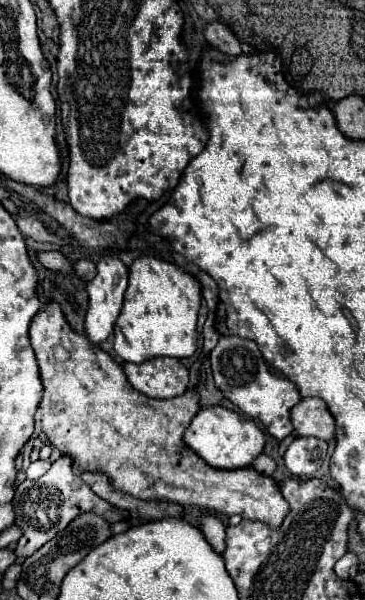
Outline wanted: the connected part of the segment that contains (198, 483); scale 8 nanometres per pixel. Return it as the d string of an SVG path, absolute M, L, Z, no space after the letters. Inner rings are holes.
M55 302L47 304L37 312L37 316L31 320L29 336L37 356L41 382L45 388L39 404L41 430L49 438L49 444L57 448L61 454L69 456L73 464L79 464L79 468L101 468L99 472L107 472L115 490L121 490L145 502L157 500L175 502L181 506L199 506L215 516L239 514L245 520L265 522L269 528L277 528L279 524L283 524L283 518L291 506L283 498L281 488L273 478L259 474L255 468L211 468L203 458L199 458L193 450L185 446L183 432L189 428L191 420L201 410L201 398L197 388L189 388L183 396L175 396L171 400L147 398L141 392L135 392L135 388L131 388L131 384L127 382L121 366L115 364L107 352L103 352L99 346L91 348L83 334L75 334L69 328L59 304ZM53 346L63 346L69 352L69 360L65 364L55 362L51 354Z

